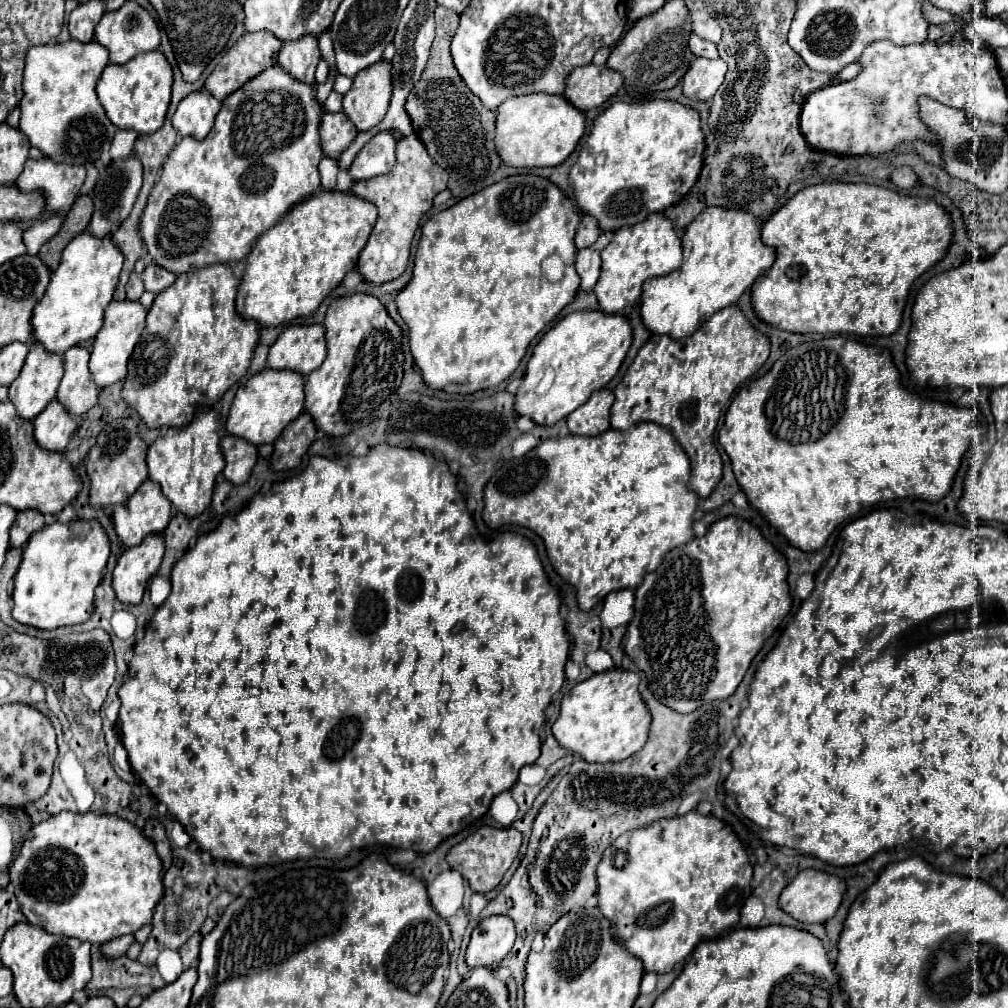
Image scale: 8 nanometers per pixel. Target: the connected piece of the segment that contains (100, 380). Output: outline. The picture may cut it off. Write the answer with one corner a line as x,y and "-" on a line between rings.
113,300
107,306
105,322
103,322
103,328
95,336
95,346
91,350
91,360
89,360
89,370
99,388
121,382
127,376
127,362
145,328
145,320
147,320
147,310
137,300
135,302
133,300
123,300
123,302

